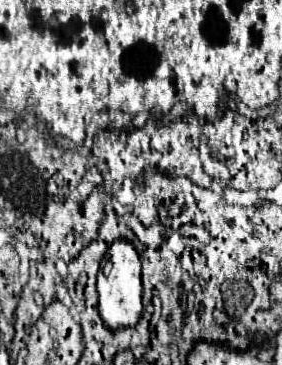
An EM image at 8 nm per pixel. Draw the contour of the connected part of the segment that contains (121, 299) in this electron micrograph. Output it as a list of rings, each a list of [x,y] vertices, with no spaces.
[[[120,239],[116,241],[108,251],[110,269],[104,271],[104,267],[98,273],[98,311],[104,321],[104,325],[112,331],[134,327],[142,315],[142,281],[140,281],[140,257],[136,249]]]

